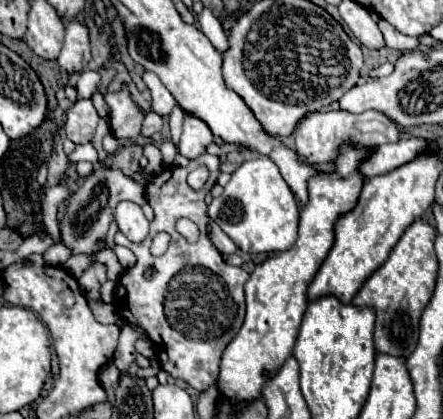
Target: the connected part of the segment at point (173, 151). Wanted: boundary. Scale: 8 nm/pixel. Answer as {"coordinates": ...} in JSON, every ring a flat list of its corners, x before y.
{"coordinates":[[165,142,165,144,159,144,161,148,161,156,163,156,163,166,173,166,173,160,177,156,177,148,171,144,171,142]]}

